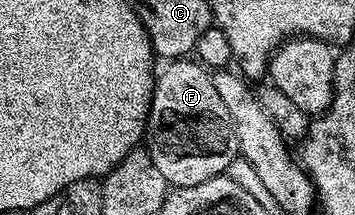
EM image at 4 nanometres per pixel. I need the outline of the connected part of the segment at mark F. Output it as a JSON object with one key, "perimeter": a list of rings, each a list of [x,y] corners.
{"perimeter":[[[172,60],[165,66],[168,67],[159,71],[146,123],[148,155],[154,160],[158,172],[166,176],[168,185],[172,188],[193,186],[202,184],[202,180],[219,178],[232,161],[237,161],[238,147],[230,112],[226,112],[226,104],[222,104],[222,99],[218,97],[212,74],[195,60]]]}

